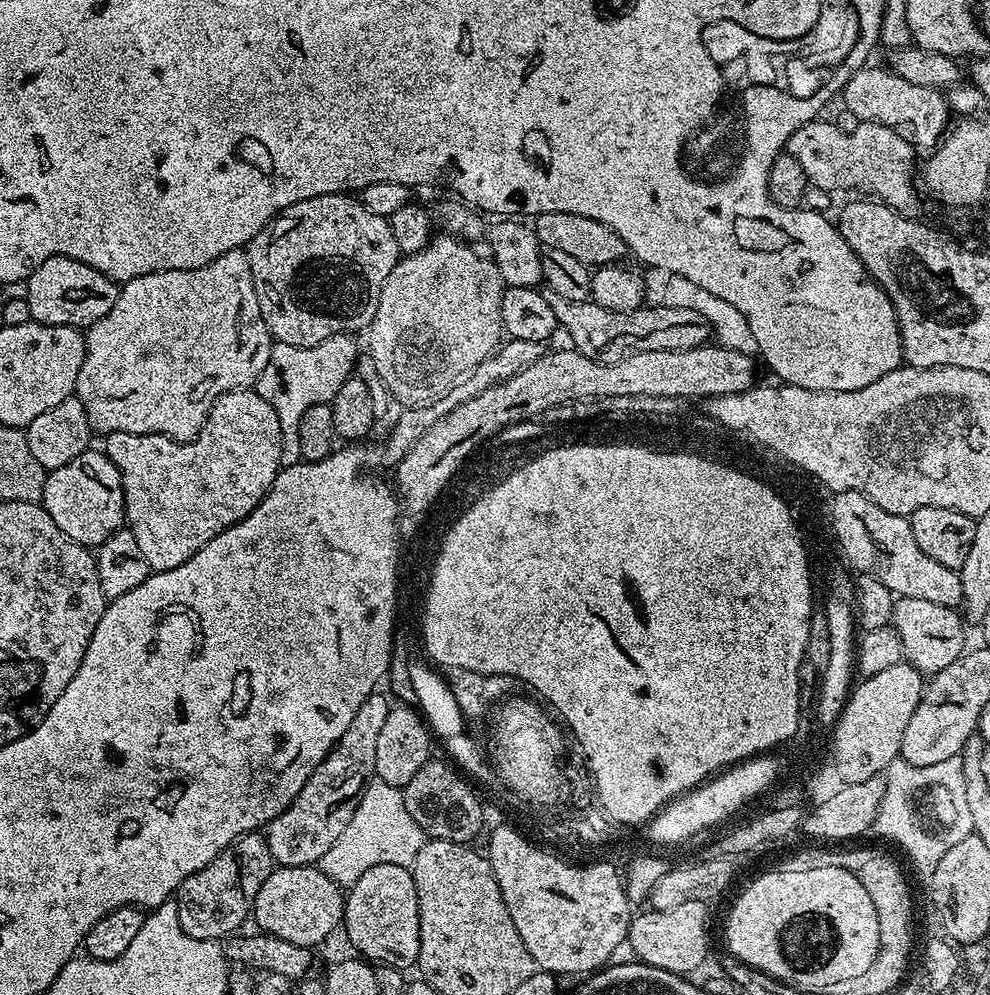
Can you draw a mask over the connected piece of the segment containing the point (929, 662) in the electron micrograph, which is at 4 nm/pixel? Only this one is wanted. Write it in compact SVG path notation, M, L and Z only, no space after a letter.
M899 597L892 605L891 628L898 634L903 659L921 674L935 674L946 670L966 651L964 645L965 621L956 608L938 606L938 602L926 602L926 598Z

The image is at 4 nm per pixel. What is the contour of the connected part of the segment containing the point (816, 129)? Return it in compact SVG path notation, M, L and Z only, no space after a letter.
M817 118L806 122L794 134L790 134L786 147L787 155L802 166L809 185L814 188L821 188L829 194L836 192L852 191L852 194L863 194L868 198L875 198L879 203L885 204L901 214L911 213L911 208L916 204L916 184L918 188L918 160L916 164L917 149L907 135L901 134L895 128L888 125L875 124L872 121L857 123L857 126L850 133L843 133L838 130L831 119Z

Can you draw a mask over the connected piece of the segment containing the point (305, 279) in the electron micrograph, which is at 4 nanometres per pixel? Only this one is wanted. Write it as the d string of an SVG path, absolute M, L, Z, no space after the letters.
M342 192L306 198L302 202L294 202L294 206L279 212L246 245L246 251L250 262L250 274L254 278L254 290L258 294L260 313L266 322L268 332L272 335L273 341L289 344L290 346L302 346L303 348L306 346L318 346L318 342L322 342L328 336L337 336L343 332L349 334L363 333L368 325L372 323L374 314L378 310L378 298L382 294L382 286L386 282L386 278L390 278L390 270L394 270L396 263L402 259L402 254L398 250L398 241L394 238L394 230L390 230L388 225L388 217L370 214L370 210L366 210L366 206L362 206L355 195Z

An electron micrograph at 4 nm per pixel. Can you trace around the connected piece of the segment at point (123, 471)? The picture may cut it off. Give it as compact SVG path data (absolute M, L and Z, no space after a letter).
M239 388L219 396L213 402L204 428L196 435L195 440L181 442L171 440L169 436L159 436L158 434L126 434L125 432L107 433L103 440L102 451L104 455L110 458L110 462L114 462L114 466L118 466L122 478L127 527L131 528L134 538L138 538L138 546L146 557L146 562L152 572L165 572L182 566L182 562L186 562L194 554L198 554L198 550L202 550L202 546L206 546L206 542L210 542L210 538L222 534L230 526L234 526L242 518L249 516L258 506L258 502L262 502L265 494L272 489L274 478L280 473L282 467L280 463L282 458L282 426L278 426L278 414L274 414L274 406L270 406L270 402L266 402L266 398L262 398L252 388Z

